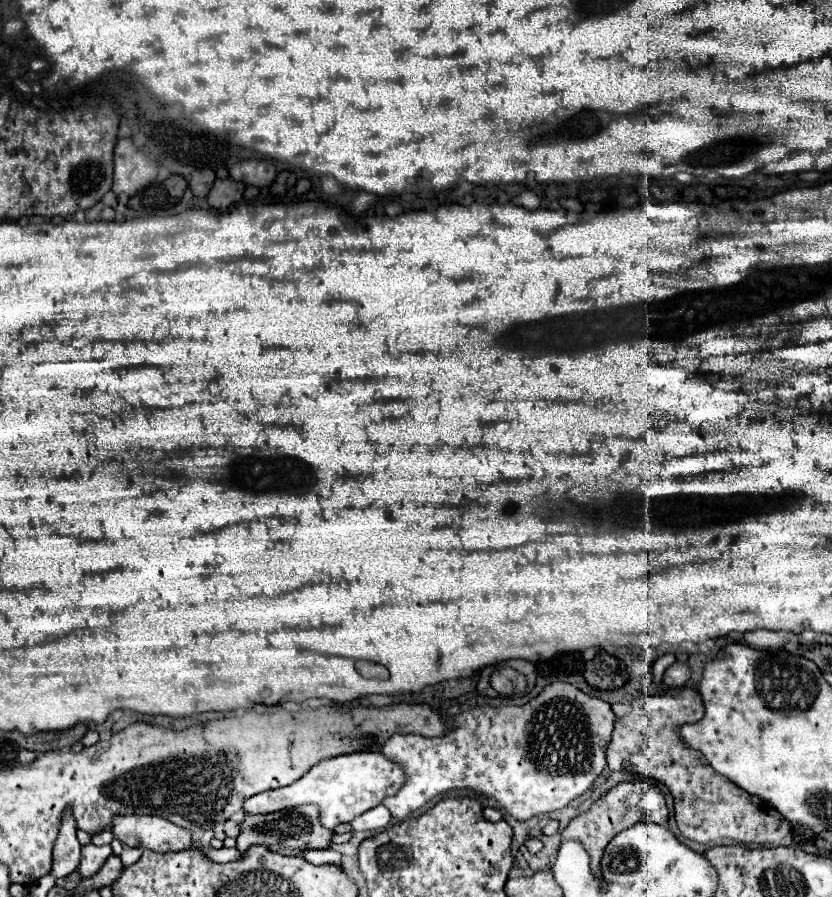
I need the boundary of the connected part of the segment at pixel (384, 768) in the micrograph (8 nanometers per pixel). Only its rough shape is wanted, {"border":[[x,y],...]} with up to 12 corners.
{"border":[[382,752],[322,760],[286,788],[244,802],[246,814],[320,804],[334,828],[406,780]]}

